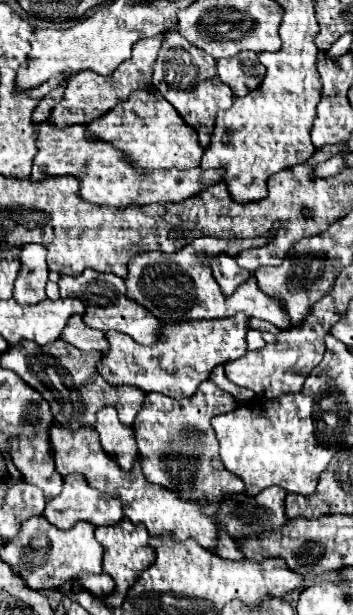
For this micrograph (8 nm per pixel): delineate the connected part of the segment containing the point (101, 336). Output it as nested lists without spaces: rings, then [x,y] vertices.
[[[72,316],[72,320],[68,320],[64,332],[62,332],[62,340],[70,342],[72,346],[88,352],[88,350],[98,350],[98,352],[106,352],[108,350],[108,340],[106,334],[96,330],[96,328],[88,328],[82,320],[82,316]]]

